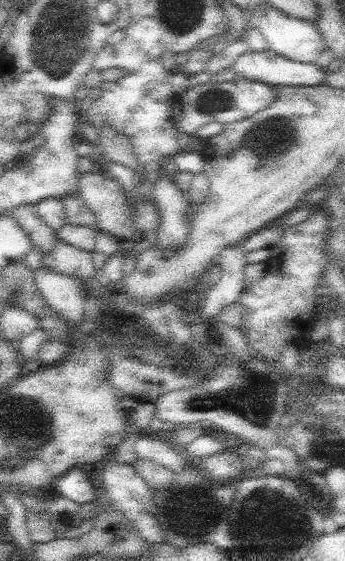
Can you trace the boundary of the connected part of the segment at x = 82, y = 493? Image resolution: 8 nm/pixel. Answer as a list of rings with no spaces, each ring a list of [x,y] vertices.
[[[81,467],[67,471],[60,479],[56,480],[55,490],[61,497],[75,501],[77,504],[95,501],[98,488],[95,477],[82,471]]]

